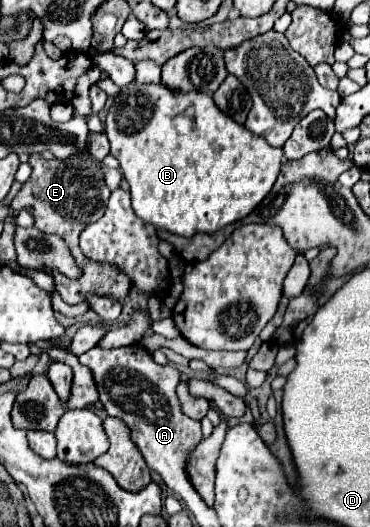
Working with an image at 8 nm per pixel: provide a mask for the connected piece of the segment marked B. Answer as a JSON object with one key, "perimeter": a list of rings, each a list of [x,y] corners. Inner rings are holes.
{"perimeter":[[[127,84],[109,108],[105,134],[109,134],[111,154],[119,160],[123,178],[131,188],[135,214],[145,224],[177,236],[195,236],[197,232],[213,234],[249,216],[271,192],[283,164],[281,148],[269,146],[265,138],[251,134],[245,126],[225,116],[211,96],[201,92],[175,92],[163,84]]]}

